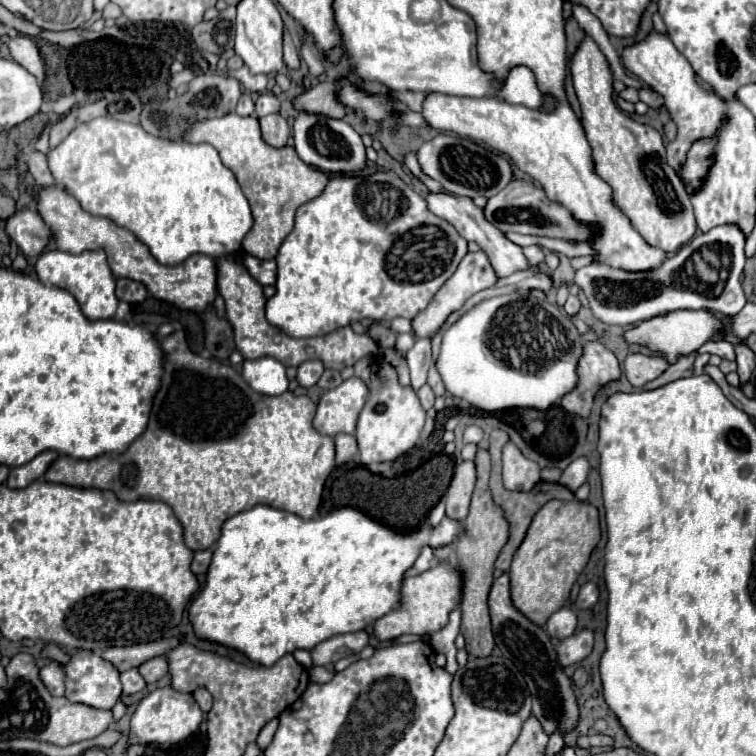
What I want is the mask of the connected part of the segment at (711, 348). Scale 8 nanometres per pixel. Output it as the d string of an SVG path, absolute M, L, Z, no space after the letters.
M725 339L703 343L701 349L699 349L699 353L711 353L711 355L715 353L715 355L719 355L719 357L723 357L723 359L729 359L729 361L735 359L735 349L733 349L733 345L731 345L729 341L725 341Z

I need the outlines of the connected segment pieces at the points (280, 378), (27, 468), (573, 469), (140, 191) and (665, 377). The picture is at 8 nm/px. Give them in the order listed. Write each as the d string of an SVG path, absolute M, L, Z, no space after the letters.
M273 357L243 361L243 379L263 395L281 395L289 387L285 367Z
M43 451L33 461L25 463L25 465L19 465L19 467L13 467L11 473L9 473L9 479L7 479L7 487L11 487L11 489L23 489L23 487L27 487L35 479L43 477L45 471L47 471L47 467L55 459L57 459L55 451Z
M587 457L575 459L573 463L569 463L569 467L563 471L559 483L569 487L571 491L577 491L585 481L587 481L587 473L589 473L589 461Z
M91 119L87 123L79 123L57 147L49 149L47 153L47 163L49 163L49 171L55 177L55 183L61 185L63 189L67 189L79 203L81 207L91 213L91 215L99 215L99 217L107 217L111 221L115 221L119 227L129 229L133 235L137 235L137 239L141 239L141 243L145 243L149 247L149 253L165 265L177 265L181 261L185 261L189 255L193 253L203 253L209 255L213 259L229 255L229 253L237 253L241 249L241 241L243 237L249 233L251 225L253 225L253 215L249 209L249 203L235 179L235 175L221 163L219 153L211 147L211 145L193 145L193 143L185 143L185 141L169 141L169 139L161 139L155 135L149 135L141 125L133 125L133 123L125 123L125 121L117 121L117 119Z
M689 353L689 355L681 355L677 357L675 363L671 363L657 379L649 381L645 385L645 389L657 389L669 381L675 381L675 379L681 379L681 377L689 377L693 373L693 361L695 361L695 353Z

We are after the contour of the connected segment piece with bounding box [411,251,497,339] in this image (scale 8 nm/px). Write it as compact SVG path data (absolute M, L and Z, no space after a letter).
M483 251L467 253L467 255L463 257L463 261L459 263L457 271L455 271L455 273L443 283L443 287L437 291L437 295L433 297L433 303L429 303L429 307L427 307L425 311L421 311L419 315L415 315L415 317L411 319L413 335L415 335L417 339L437 335L451 313L459 311L459 309L463 307L463 303L465 303L471 295L475 295L477 291L483 291L483 289L487 289L487 287L493 287L495 281L497 281L497 275L495 275L495 271L493 271L487 255L485 255Z

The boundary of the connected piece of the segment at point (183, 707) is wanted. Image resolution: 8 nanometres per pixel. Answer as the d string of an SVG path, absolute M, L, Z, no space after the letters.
M161 687L151 691L145 699L139 701L133 717L131 717L131 729L127 737L129 745L149 745L149 743L179 743L191 737L199 725L201 725L203 713L197 707L191 693L179 693L173 687Z

